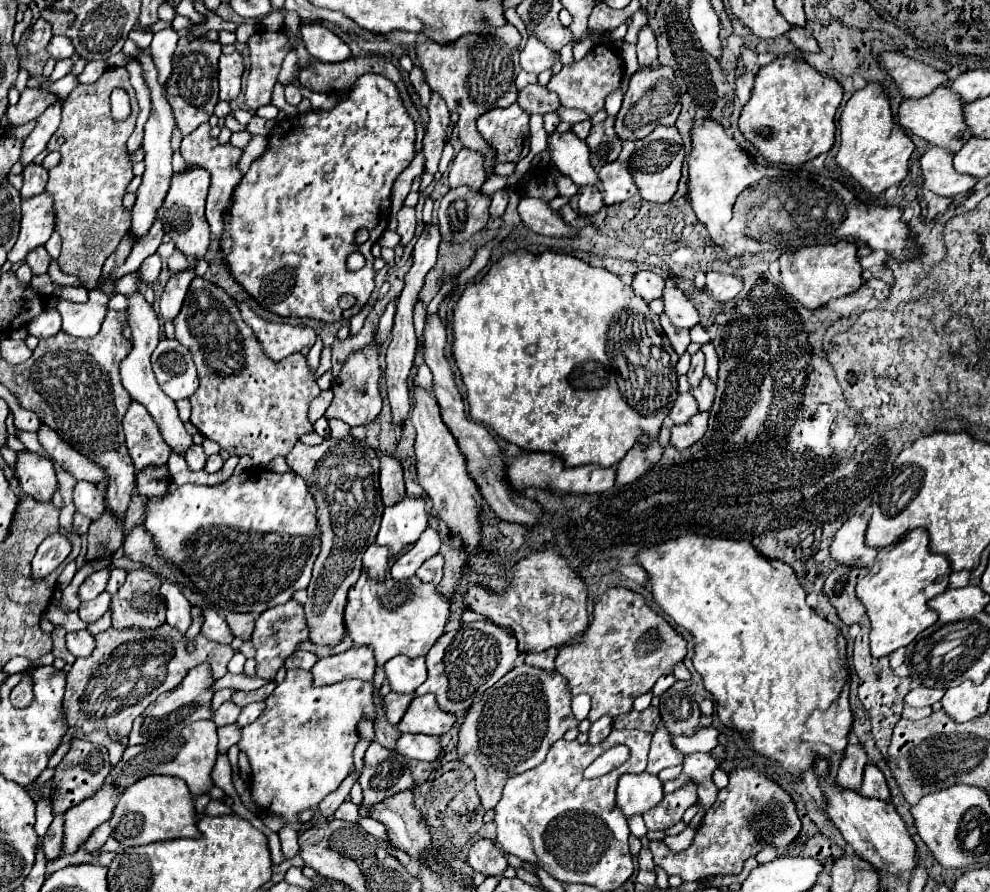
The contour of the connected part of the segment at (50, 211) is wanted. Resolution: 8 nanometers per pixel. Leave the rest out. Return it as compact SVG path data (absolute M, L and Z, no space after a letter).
M48 192L22 200L22 228L18 242L8 252L8 262L16 264L24 260L30 250L46 244L46 240L54 232L54 220L56 220L56 212Z

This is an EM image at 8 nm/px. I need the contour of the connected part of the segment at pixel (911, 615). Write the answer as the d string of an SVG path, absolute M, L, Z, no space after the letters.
M916 528L896 544L878 550L870 574L864 576L856 586L856 594L866 606L872 622L870 648L874 658L888 656L900 646L908 646L922 630L938 620L938 614L930 610L926 602L948 588L950 574L952 566L948 558L944 554L930 552L928 534L924 528Z

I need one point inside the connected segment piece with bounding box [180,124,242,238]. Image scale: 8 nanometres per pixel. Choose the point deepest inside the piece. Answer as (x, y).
(198, 148)

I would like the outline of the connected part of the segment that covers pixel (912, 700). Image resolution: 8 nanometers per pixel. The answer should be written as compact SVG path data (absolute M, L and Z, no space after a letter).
M918 686L914 690L910 690L906 696L904 696L904 702L906 706L914 706L914 708L920 708L920 706L932 706L934 702L942 700L946 690L940 690L940 688L926 688L926 686Z

